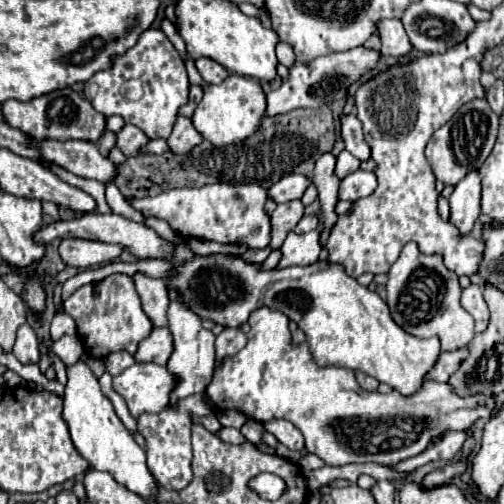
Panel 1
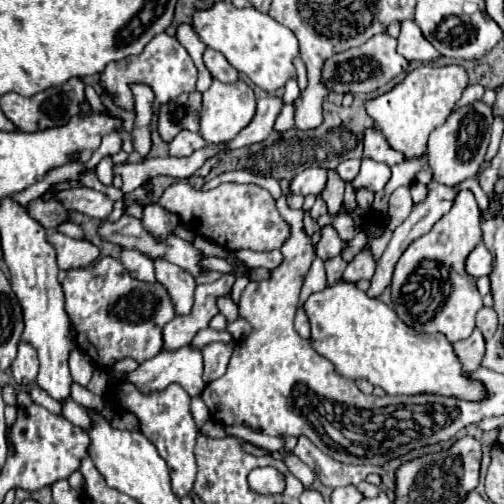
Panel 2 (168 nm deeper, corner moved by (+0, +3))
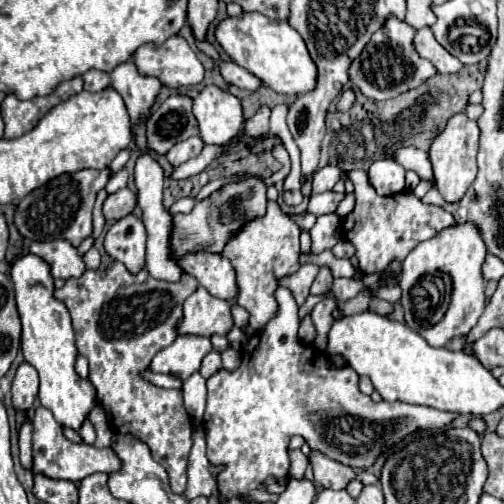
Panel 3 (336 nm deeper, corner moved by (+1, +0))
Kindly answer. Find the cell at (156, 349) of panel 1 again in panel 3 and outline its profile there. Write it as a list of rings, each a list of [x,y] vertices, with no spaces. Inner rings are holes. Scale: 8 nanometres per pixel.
[[[198,287],[184,303],[184,319],[180,323],[180,333],[194,335],[226,335],[234,327],[230,313],[230,303],[214,299],[204,287]]]

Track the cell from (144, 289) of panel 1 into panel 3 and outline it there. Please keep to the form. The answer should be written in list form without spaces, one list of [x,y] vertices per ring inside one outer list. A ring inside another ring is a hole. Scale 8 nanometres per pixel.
[[[134,215],[118,219],[106,233],[104,249],[112,259],[122,261],[132,273],[138,273],[144,267],[146,251],[144,223]]]

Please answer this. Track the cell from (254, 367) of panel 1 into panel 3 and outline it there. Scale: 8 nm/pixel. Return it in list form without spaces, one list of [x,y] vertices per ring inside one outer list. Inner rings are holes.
[[[278,287],[276,291],[278,301],[278,315],[262,329],[262,333],[250,337],[248,349],[250,355],[248,367],[244,367],[244,351],[242,351],[242,363],[236,371],[224,371],[220,369],[216,375],[212,375],[206,381],[208,387],[208,403],[206,403],[206,457],[212,465],[222,467],[218,473],[218,499],[228,501],[232,497],[240,497],[244,501],[252,503],[276,503],[278,495],[270,493],[264,487],[264,481],[268,477],[274,477],[280,483],[288,481],[290,462],[284,456],[288,449],[288,441],[292,435],[302,435],[306,443],[330,459],[336,459],[338,463],[344,463],[348,467],[366,469],[374,463],[374,459],[384,453],[390,445],[400,443],[406,435],[418,431],[418,429],[442,429],[446,427],[456,415],[432,407],[422,405],[408,405],[408,403],[388,403],[380,401],[374,403],[368,395],[360,393],[358,389],[358,375],[352,371],[352,367],[342,369],[330,369],[328,357],[322,351],[316,351],[314,347],[304,347],[298,337],[294,335],[294,329],[298,329],[298,303],[294,301],[290,289]]]

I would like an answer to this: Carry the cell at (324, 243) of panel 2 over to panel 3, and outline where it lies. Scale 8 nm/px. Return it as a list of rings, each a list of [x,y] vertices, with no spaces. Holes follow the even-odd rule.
[[[320,267],[314,283],[312,283],[312,289],[310,289],[310,295],[324,295],[326,291],[330,291],[332,287],[332,273],[328,267]]]

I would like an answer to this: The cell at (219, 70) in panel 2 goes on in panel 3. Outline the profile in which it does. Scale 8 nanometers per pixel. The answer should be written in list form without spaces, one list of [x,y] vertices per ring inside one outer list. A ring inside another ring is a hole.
[[[234,61],[230,63],[220,63],[220,75],[230,83],[230,85],[236,85],[236,87],[242,87],[242,89],[248,89],[248,91],[256,91],[262,81],[256,79],[256,75],[252,75],[250,71],[246,71],[244,67],[236,65]]]

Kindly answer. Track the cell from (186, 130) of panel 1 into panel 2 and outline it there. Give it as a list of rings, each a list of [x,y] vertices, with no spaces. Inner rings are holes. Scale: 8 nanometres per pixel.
[[[179,132],[171,142],[169,142],[169,156],[191,156],[195,150],[203,148],[207,142],[199,132]]]

